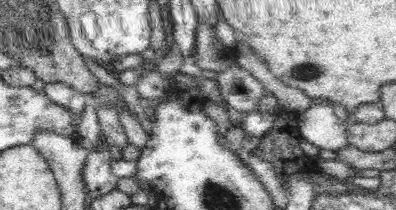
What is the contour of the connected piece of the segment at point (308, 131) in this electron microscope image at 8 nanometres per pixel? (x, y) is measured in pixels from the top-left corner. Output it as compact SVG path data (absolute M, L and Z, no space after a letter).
M314 104L299 113L299 135L321 150L339 152L347 148L347 127L348 124L335 115L331 104Z

